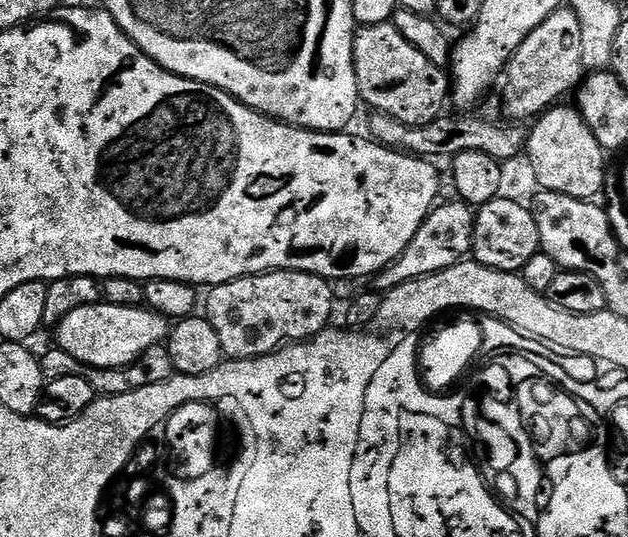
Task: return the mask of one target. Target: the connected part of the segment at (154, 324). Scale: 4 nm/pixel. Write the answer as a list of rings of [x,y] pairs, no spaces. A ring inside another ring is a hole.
[[[103,301],[72,309],[68,317],[61,319],[56,328],[56,345],[86,367],[129,367],[148,349],[159,346],[169,336],[170,328],[165,315],[146,305],[129,307]]]

